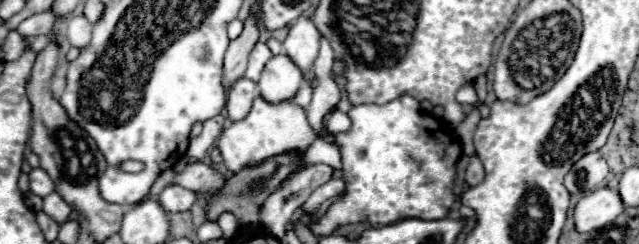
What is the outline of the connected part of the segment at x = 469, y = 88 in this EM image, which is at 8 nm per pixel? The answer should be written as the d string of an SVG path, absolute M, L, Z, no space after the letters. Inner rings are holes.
M472 83L463 85L456 93L456 100L462 104L474 104L478 102L478 97Z

